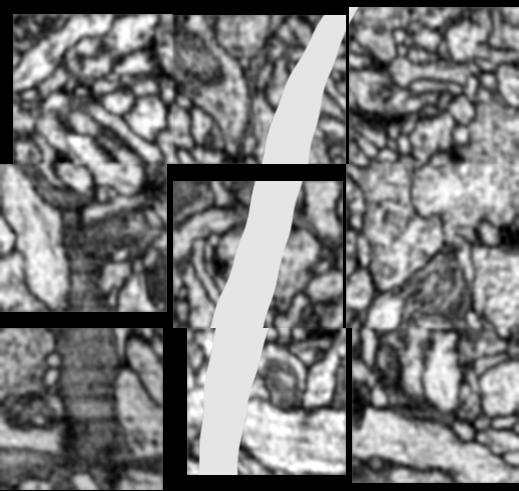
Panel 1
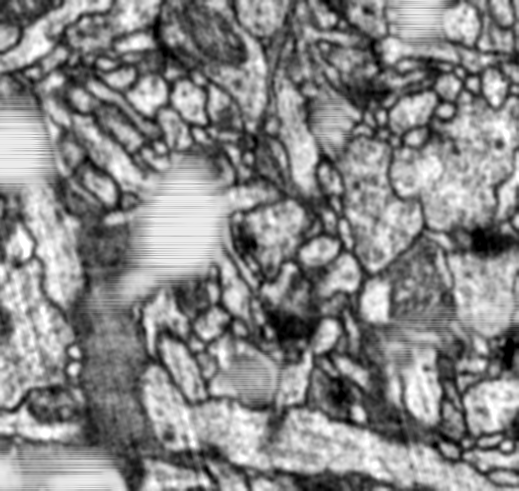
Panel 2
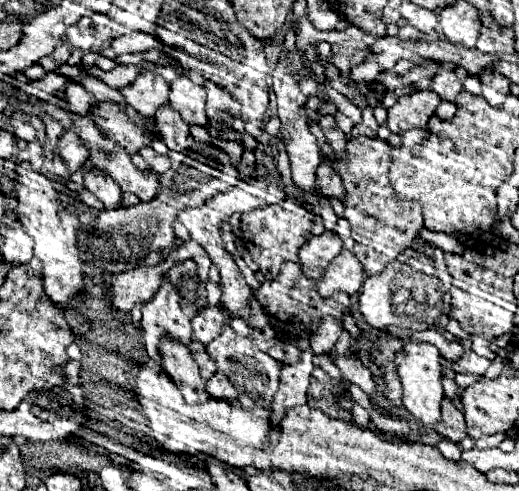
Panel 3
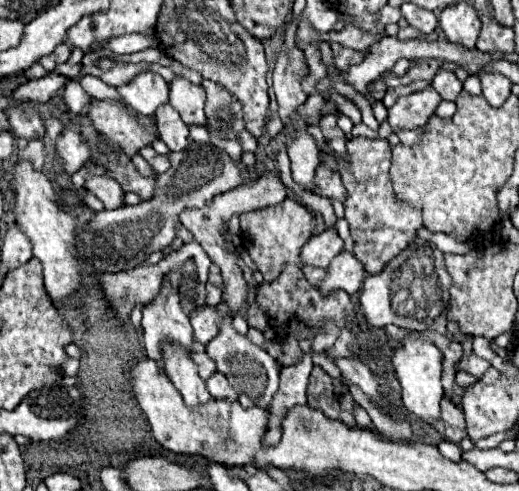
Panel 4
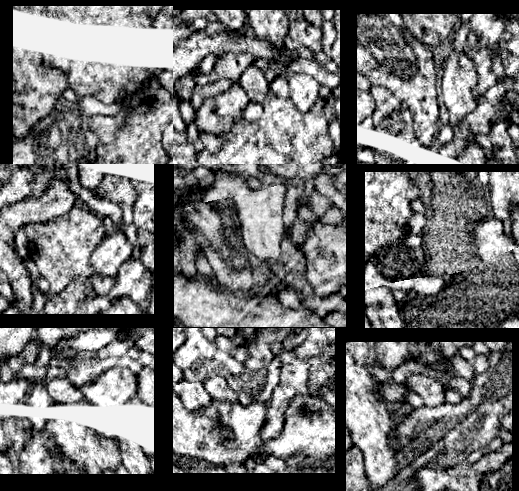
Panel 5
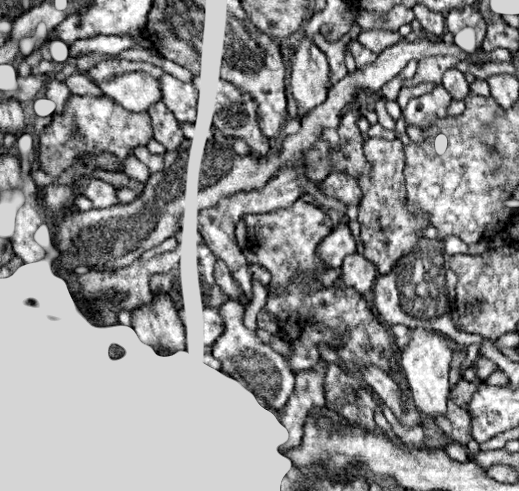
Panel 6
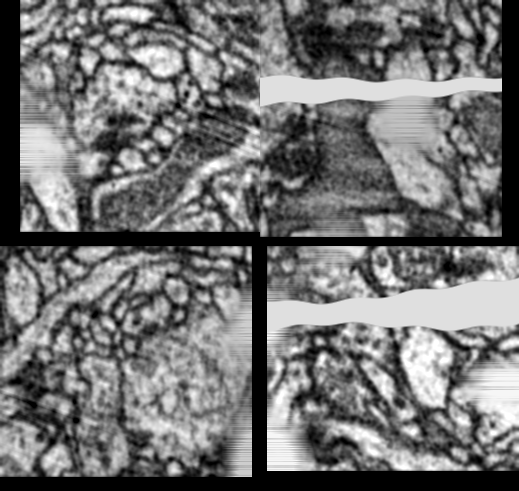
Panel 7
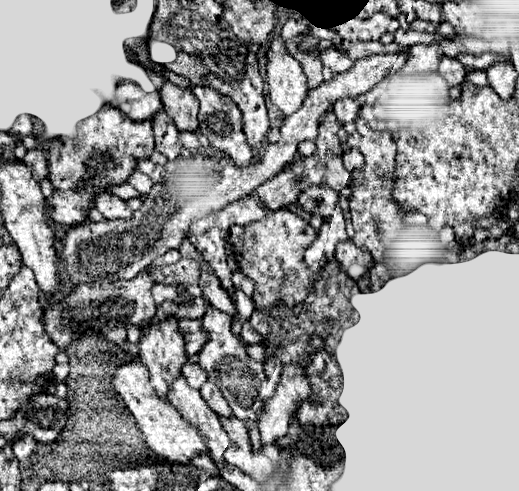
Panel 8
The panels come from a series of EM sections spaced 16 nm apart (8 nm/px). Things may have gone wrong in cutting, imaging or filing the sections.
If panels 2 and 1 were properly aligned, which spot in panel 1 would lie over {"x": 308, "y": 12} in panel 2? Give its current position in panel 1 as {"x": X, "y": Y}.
{"x": 288, "y": 33}

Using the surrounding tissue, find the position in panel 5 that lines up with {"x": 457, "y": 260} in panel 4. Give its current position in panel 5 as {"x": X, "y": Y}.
{"x": 105, "y": 121}

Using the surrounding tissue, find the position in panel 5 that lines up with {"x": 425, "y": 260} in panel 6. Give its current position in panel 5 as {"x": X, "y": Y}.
{"x": 62, "y": 122}

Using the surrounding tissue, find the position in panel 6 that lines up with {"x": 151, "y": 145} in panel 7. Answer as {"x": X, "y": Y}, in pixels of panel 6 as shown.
{"x": 124, "y": 180}

